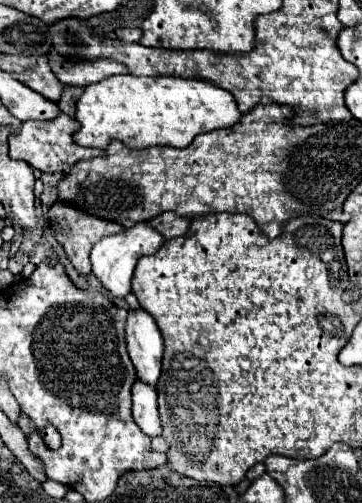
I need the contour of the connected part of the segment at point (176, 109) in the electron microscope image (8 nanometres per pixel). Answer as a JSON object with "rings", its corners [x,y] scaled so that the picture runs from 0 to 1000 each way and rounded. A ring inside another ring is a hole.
{"rings":[[[334,147],[240,171],[213,199],[207,235],[224,254],[202,266],[202,278],[240,294],[290,294],[301,278],[334,278],[356,294],[428,286],[511,294],[555,262],[644,250],[666,235],[666,223],[627,179],[566,159]]]}

